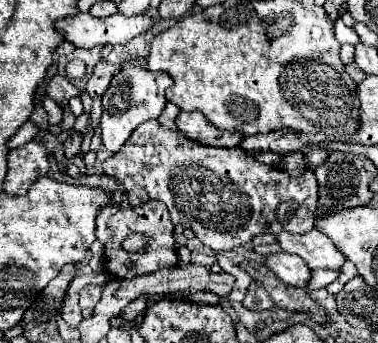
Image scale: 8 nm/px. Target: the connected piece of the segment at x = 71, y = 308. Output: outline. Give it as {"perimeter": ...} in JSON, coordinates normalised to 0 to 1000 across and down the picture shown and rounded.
{"perimeter":[[[246,796],[241,802],[204,802],[188,819],[172,878],[161,889],[161,924],[183,953],[204,953],[214,942],[214,895],[209,895],[209,848],[225,837],[230,822],[259,822],[259,831],[280,828],[280,810],[272,796]]]}

